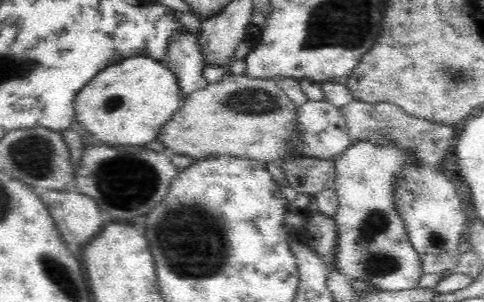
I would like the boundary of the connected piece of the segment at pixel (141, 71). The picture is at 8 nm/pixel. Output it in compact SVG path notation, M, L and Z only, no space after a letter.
M146 55L127 57L99 71L75 97L75 118L89 136L94 136L104 145L145 145L156 139L157 133L173 118L181 107L182 96L176 74L162 61Z

